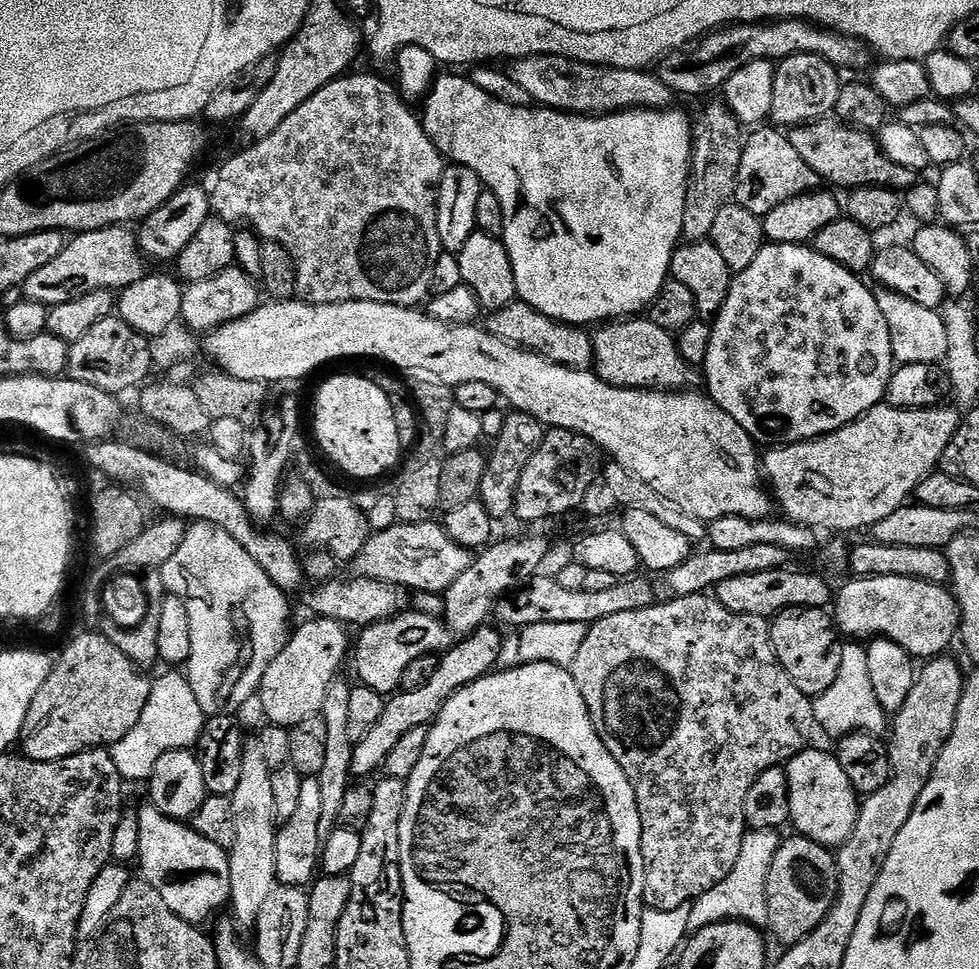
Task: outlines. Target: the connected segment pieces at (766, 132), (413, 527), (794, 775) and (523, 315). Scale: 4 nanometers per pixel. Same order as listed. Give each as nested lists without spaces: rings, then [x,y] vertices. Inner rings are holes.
[[[760,126],[752,133],[753,136],[749,135],[744,141],[741,169],[737,174],[735,203],[750,210],[750,214],[763,218],[770,214],[770,210],[774,210],[774,206],[821,187],[820,177],[814,174],[814,170],[810,170],[810,166],[806,166],[806,162],[802,162],[798,150],[794,150],[783,131],[772,126]]]
[[[397,522],[389,529],[381,532],[373,531],[372,537],[366,542],[366,546],[362,546],[362,550],[356,555],[354,572],[357,576],[400,584],[413,593],[438,592],[443,594],[448,591],[449,586],[458,582],[459,576],[472,564],[473,559],[473,553],[448,537],[439,523],[401,524]]]
[[[812,746],[788,761],[786,771],[790,786],[791,827],[796,827],[793,829],[799,835],[818,842],[823,848],[839,849],[846,838],[854,834],[862,800],[854,786],[850,786],[850,778],[846,778],[835,755],[831,751],[819,752]]]
[[[516,299],[514,303],[507,304],[505,308],[491,313],[487,319],[487,332],[502,338],[507,344],[513,344],[515,348],[525,348],[528,352],[537,352],[538,355],[553,360],[555,364],[576,368],[580,372],[589,371],[593,367],[592,337],[583,327],[564,324],[561,320],[550,318],[546,314],[534,310],[534,306],[530,306],[524,300]]]

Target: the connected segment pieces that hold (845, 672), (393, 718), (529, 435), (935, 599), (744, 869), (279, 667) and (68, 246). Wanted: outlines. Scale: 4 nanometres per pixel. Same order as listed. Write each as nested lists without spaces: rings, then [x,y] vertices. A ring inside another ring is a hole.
[[[848,642],[842,650],[842,666],[838,666],[838,678],[826,694],[815,697],[814,714],[821,733],[839,738],[849,736],[852,732],[883,733],[886,728],[886,713],[875,697],[871,686],[870,673],[867,669],[865,645],[860,642]]]
[[[495,627],[478,628],[475,632],[467,633],[463,639],[461,644],[460,641],[453,643],[452,647],[440,656],[438,670],[428,679],[426,686],[420,687],[419,690],[393,695],[385,703],[382,718],[373,720],[367,725],[368,733],[361,740],[359,737],[352,749],[353,777],[372,778],[368,776],[374,775],[375,772],[379,773],[383,769],[386,754],[390,754],[390,750],[394,750],[394,746],[408,731],[414,730],[414,726],[431,725],[442,710],[442,706],[453,694],[468,684],[472,684],[475,680],[481,680],[497,667],[503,638]]]
[[[509,411],[504,416],[504,425],[502,430],[494,437],[496,444],[492,452],[487,453],[488,465],[486,474],[482,478],[479,499],[486,510],[492,516],[493,521],[500,522],[507,516],[511,517],[516,510],[516,491],[518,490],[518,481],[522,479],[522,470],[526,470],[526,462],[534,458],[534,450],[542,446],[545,425],[539,420],[535,420],[530,414],[525,412]]]
[[[901,576],[865,580],[852,578],[849,581],[834,596],[836,627],[845,637],[855,638],[860,642],[884,637],[902,646],[913,658],[924,662],[945,655],[949,651],[948,647],[957,643],[960,606],[945,585]]]
[[[751,830],[745,831],[742,842],[742,854],[738,862],[734,862],[734,870],[718,882],[706,894],[702,894],[691,903],[689,933],[695,934],[712,924],[720,924],[724,920],[743,920],[746,924],[764,926],[768,923],[768,907],[766,906],[766,882],[770,874],[770,862],[774,862],[774,854],[778,854],[780,841],[779,831]]]
[[[308,618],[297,632],[295,629],[289,635],[278,658],[274,658],[274,662],[266,666],[266,674],[262,674],[258,701],[267,723],[290,729],[298,726],[298,722],[306,722],[306,718],[323,713],[326,690],[330,690],[330,682],[341,675],[340,667],[350,656],[348,632],[338,620]]]
[[[117,226],[82,232],[65,243],[58,258],[50,258],[46,266],[38,266],[34,274],[23,277],[22,292],[27,299],[53,308],[94,290],[123,290],[134,286],[134,282],[146,275],[144,264],[146,257],[140,250],[137,233],[131,227]]]

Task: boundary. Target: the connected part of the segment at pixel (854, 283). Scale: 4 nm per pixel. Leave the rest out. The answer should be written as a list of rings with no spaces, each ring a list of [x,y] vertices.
[[[765,243],[764,248],[746,266],[746,270],[735,273],[730,286],[730,294],[726,294],[726,302],[722,310],[711,321],[712,333],[710,334],[710,350],[706,350],[706,362],[702,365],[702,380],[706,385],[706,395],[738,426],[742,426],[753,438],[759,437],[764,432],[764,427],[772,416],[780,416],[780,420],[788,420],[792,428],[800,424],[800,432],[808,428],[808,432],[816,432],[819,436],[830,434],[850,422],[854,422],[860,416],[865,416],[871,408],[883,401],[886,394],[886,386],[892,377],[894,359],[892,357],[890,329],[886,324],[885,315],[878,310],[878,302],[875,301],[876,293],[872,288],[868,289],[863,284],[857,273],[838,266],[838,262],[830,262],[822,254],[818,254],[815,248],[803,244],[774,244]]]

